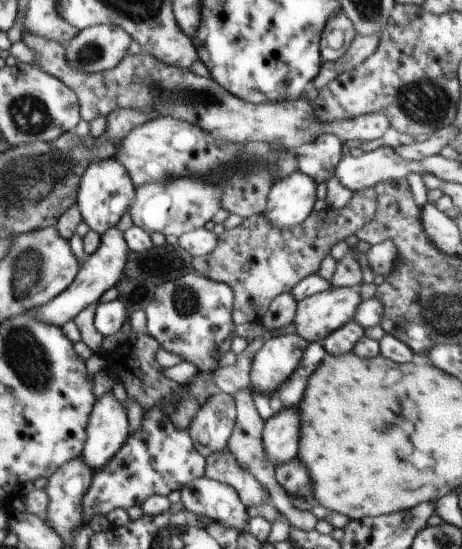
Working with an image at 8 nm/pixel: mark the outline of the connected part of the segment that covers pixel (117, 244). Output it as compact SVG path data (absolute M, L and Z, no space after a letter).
M117 227L110 228L104 235L100 235L99 248L92 255L89 255L87 261L80 264L75 280L59 296L50 300L46 305L33 310L33 316L40 321L62 327L89 304L99 303L103 293L115 287L123 278L122 274L129 251L130 248L124 239L124 232Z

